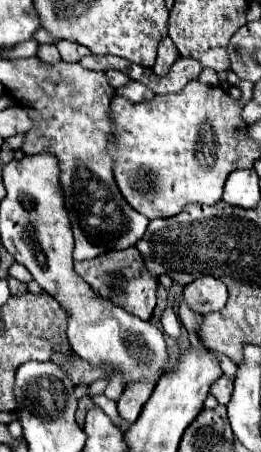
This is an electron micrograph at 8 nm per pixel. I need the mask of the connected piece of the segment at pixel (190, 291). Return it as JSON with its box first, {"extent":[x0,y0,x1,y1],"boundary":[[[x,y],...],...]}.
{"extent":[183,277,227,315],"boundary":[[[199,277],[183,287],[183,301],[201,315],[221,311],[227,303],[227,287],[215,277]]]}

